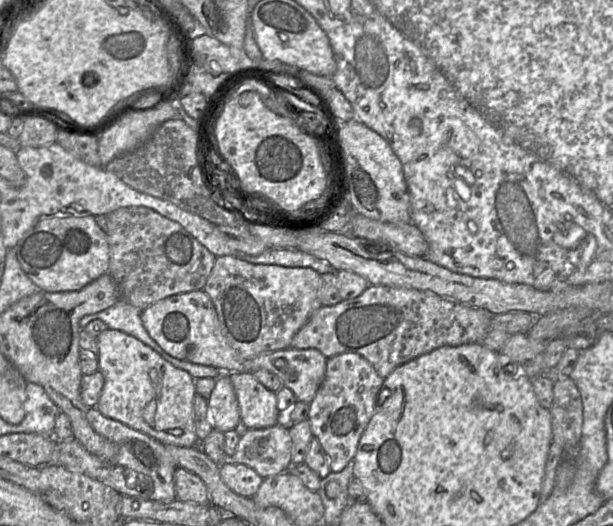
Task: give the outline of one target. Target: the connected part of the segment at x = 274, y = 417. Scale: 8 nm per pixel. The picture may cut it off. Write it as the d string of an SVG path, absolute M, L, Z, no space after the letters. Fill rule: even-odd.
M229 373L240 410L241 422L248 429L272 427L286 416L278 409L277 392L262 385L253 373Z

